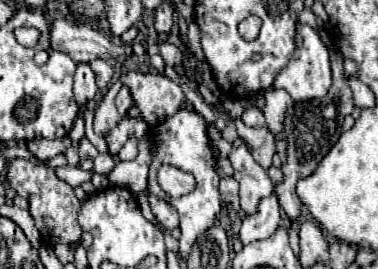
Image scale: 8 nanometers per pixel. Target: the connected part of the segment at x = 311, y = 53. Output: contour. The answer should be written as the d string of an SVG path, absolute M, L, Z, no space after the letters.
M298 25L296 27L296 49L290 59L290 63L278 73L274 83L268 89L284 89L294 101L302 103L308 99L320 99L328 93L332 83L330 75L330 59L328 59L328 49L318 37L318 33L310 25Z

